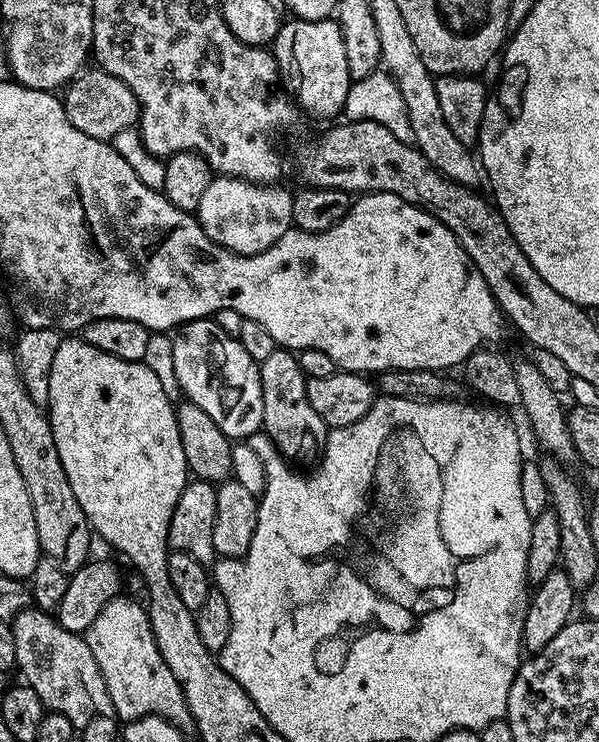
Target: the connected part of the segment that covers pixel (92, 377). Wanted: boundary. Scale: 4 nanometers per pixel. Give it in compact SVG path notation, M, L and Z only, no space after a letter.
M82 338L61 339L50 368L46 415L52 424L54 446L58 446L58 458L62 458L62 470L66 470L70 488L74 490L76 501L82 506L93 533L99 539L101 536L106 543L113 544L118 551L126 552L132 558L133 566L143 573L142 580L145 585L151 580L158 580L160 578L160 540L168 540L170 518L174 514L174 506L178 506L178 498L182 498L182 490L190 482L188 463L180 437L180 427L176 421L174 401L166 398L166 390L162 390L162 382L158 382L158 374L154 374L154 370L150 370L147 362L114 358L114 354L106 354L102 350L98 350L87 344Z

